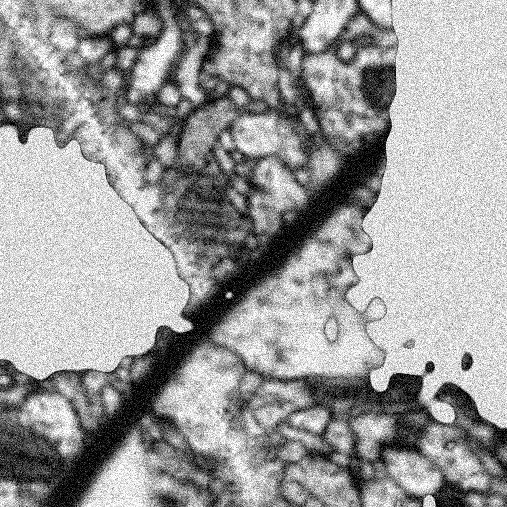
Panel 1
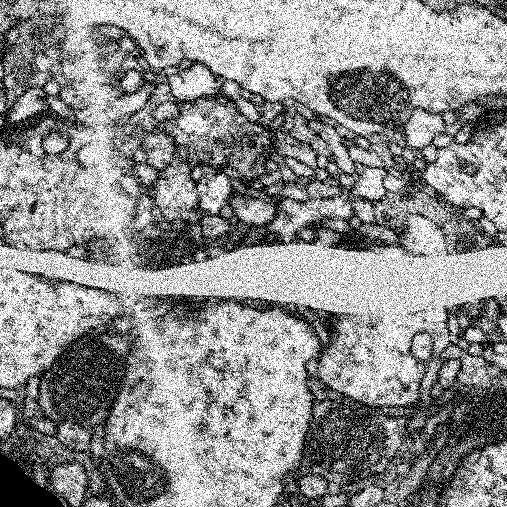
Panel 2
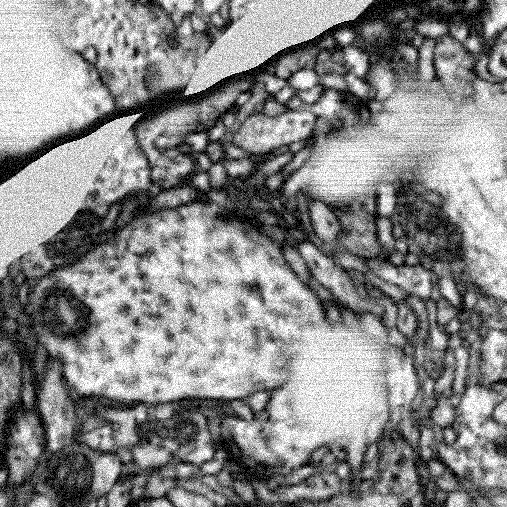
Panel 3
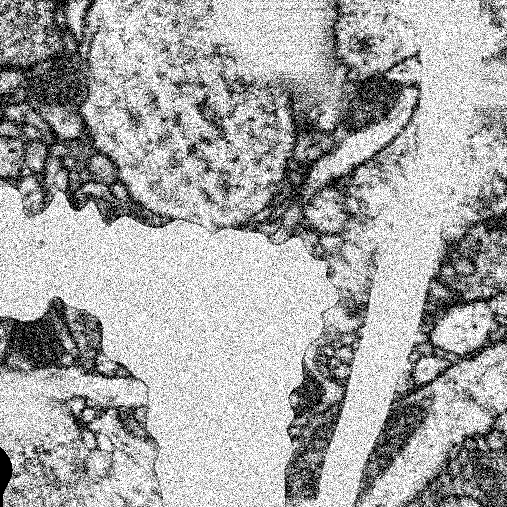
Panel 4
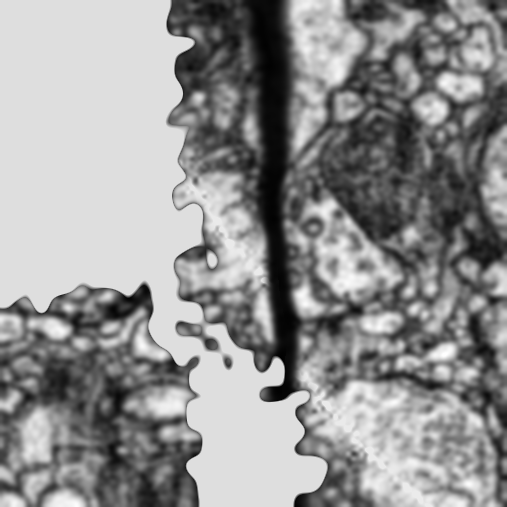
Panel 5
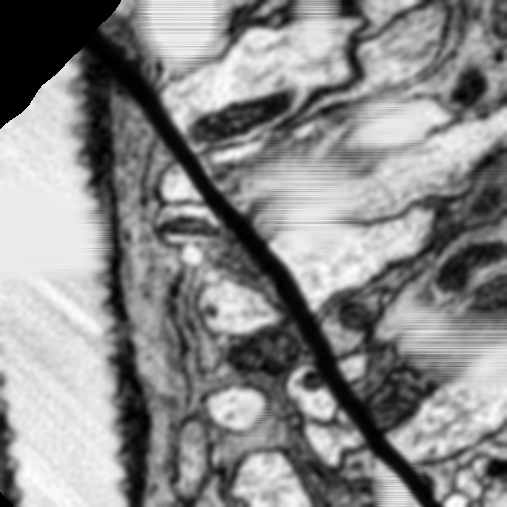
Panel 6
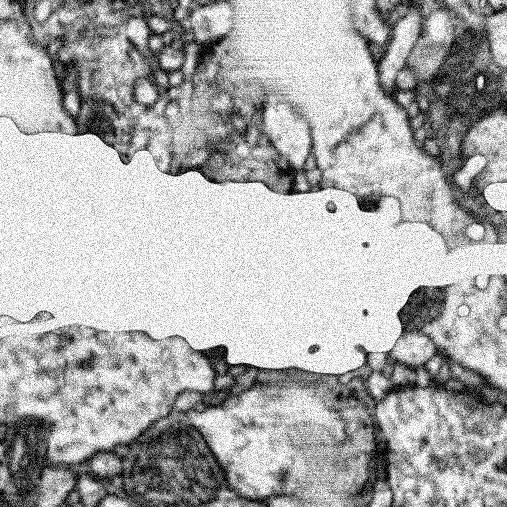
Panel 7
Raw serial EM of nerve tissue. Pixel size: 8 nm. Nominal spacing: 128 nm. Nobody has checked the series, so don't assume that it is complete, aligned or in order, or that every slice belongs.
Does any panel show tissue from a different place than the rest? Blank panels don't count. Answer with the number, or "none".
6

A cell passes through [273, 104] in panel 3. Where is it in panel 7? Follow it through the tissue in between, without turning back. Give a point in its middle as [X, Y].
[196, 157]

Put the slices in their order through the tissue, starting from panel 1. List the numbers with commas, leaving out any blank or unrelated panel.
1, 3, 2, 7, 4, 5

